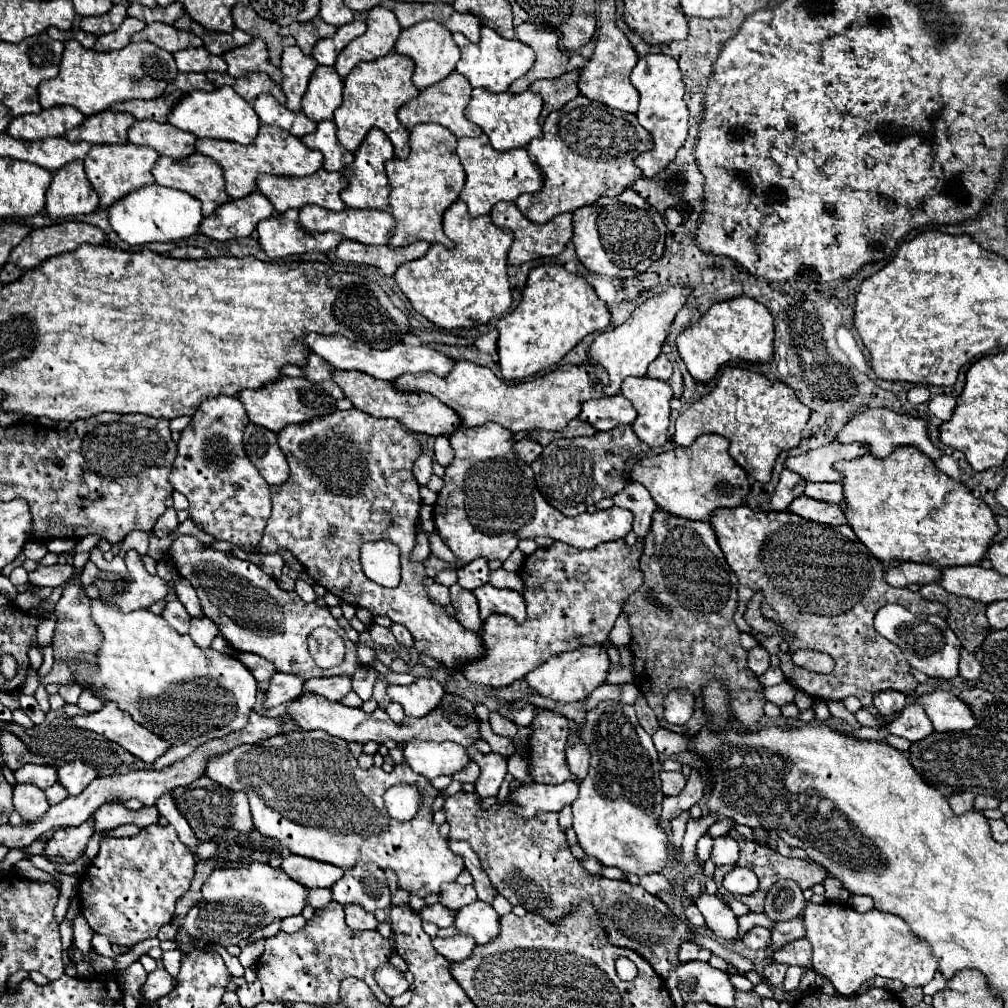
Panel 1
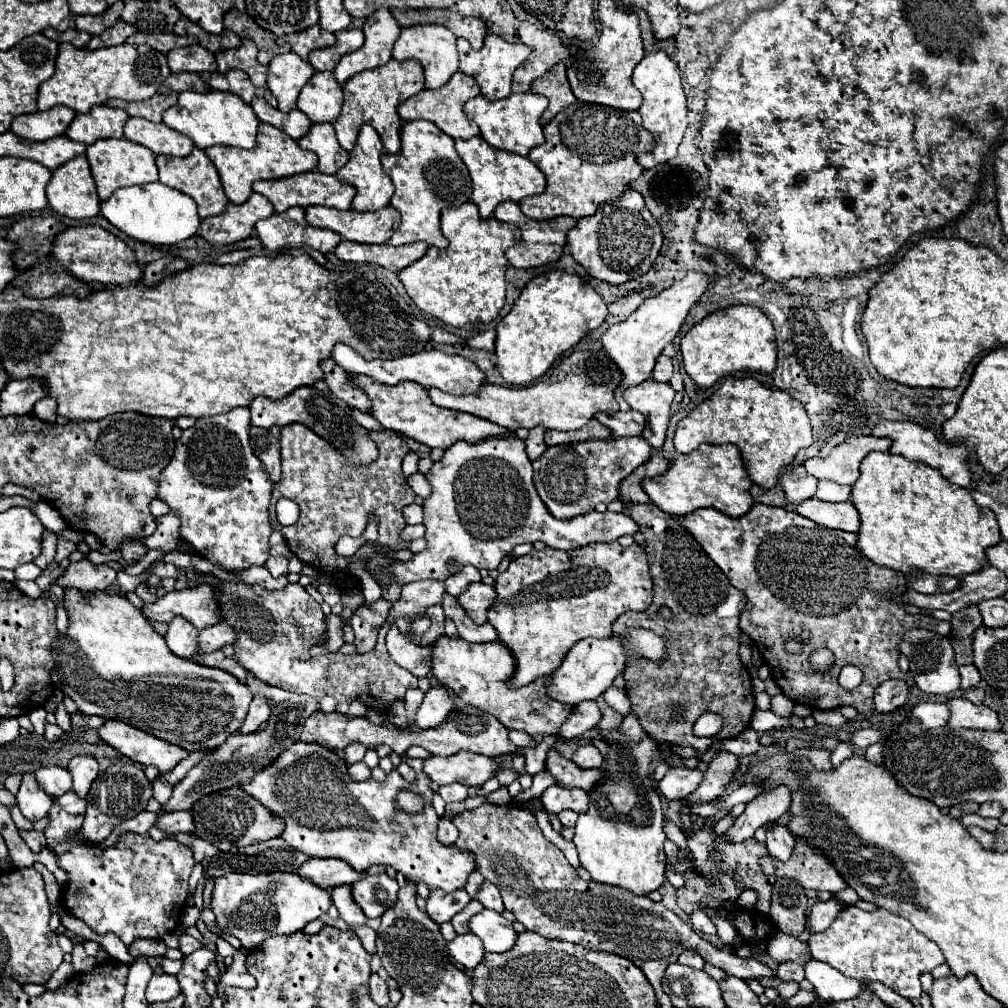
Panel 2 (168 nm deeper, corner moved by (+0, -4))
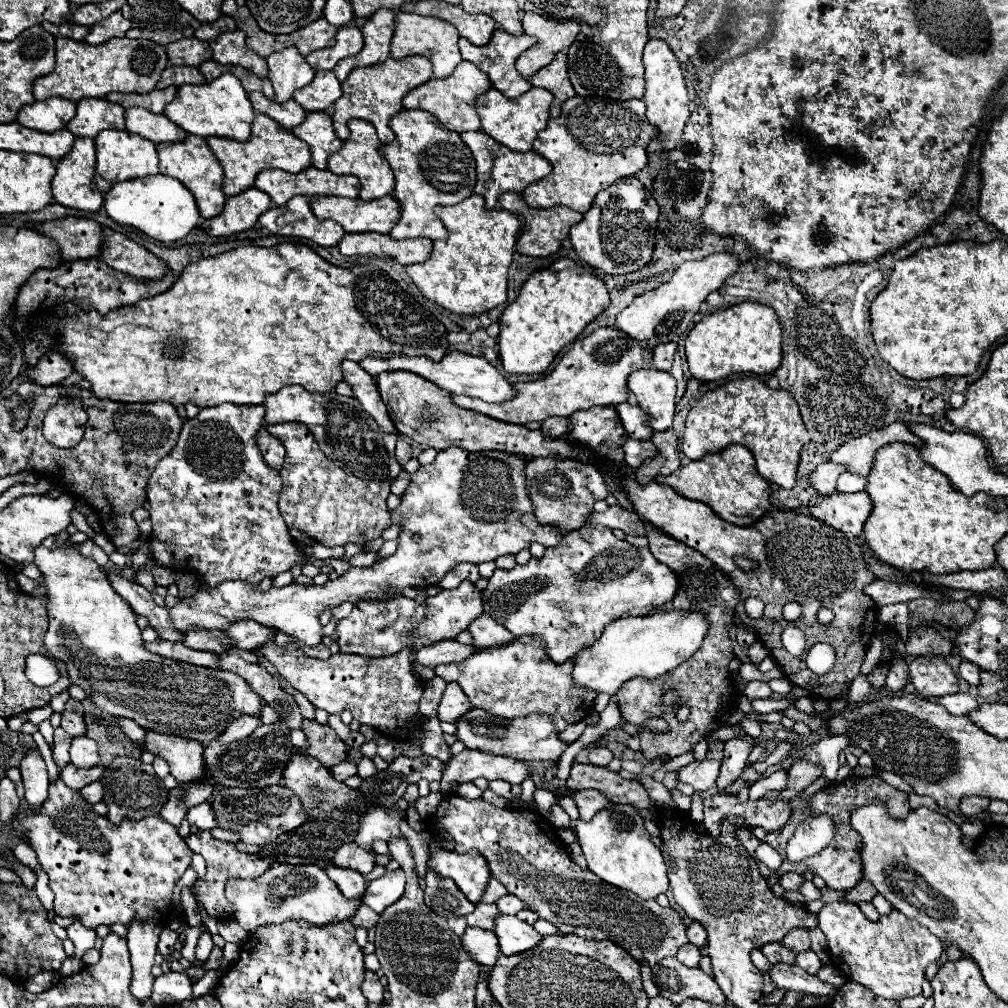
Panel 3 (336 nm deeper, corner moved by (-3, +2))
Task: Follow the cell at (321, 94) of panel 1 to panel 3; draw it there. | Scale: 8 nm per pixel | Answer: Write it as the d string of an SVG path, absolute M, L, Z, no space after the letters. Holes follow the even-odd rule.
M316 72L314 80L294 92L294 100L304 110L330 110L332 104L342 96L342 88L334 72Z

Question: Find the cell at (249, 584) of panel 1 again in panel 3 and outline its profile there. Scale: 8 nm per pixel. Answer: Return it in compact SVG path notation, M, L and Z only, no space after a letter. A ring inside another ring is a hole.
M274 642L264 644L260 650L264 658L278 668L284 680L300 690L316 708L326 710L328 714L342 714L344 710L350 710L354 720L368 724L394 740L408 740L416 734L416 730L420 730L414 716L418 716L418 702L422 698L424 684L414 676L412 664L408 662L412 648L380 660L348 654L334 654L328 660L316 660L308 658L300 648L286 646L284 650Z

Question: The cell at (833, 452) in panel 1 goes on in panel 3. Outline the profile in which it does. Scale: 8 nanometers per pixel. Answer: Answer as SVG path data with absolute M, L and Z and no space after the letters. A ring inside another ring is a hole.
M894 422L886 428L880 430L872 430L860 438L852 438L850 442L842 444L834 454L832 454L832 462L844 462L848 464L850 472L856 472L860 476L868 476L870 468L874 464L874 456L876 450L880 450L886 444L892 442L906 442L912 446L922 446L922 440L916 438L916 434L910 432L908 424L904 422Z

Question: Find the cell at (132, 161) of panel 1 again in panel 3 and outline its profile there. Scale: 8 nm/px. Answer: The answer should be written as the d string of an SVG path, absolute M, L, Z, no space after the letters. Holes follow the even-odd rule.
M104 130L96 138L96 184L100 192L108 192L116 182L158 174L158 152L150 140L134 136L126 130Z

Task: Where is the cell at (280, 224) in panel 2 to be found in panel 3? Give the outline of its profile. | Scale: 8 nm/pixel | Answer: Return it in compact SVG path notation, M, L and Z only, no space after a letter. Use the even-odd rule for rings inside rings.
M294 196L288 204L270 208L260 216L260 224L276 236L306 238L320 246L336 246L346 234L338 222L316 218L304 196Z

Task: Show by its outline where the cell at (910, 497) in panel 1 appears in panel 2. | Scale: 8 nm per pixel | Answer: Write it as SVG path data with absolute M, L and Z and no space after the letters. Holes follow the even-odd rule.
M869 452L861 462L861 476L853 484L851 502L861 516L857 546L871 562L903 574L927 572L959 578L971 572L979 572L987 566L985 550L1001 542L995 514L989 508L977 506L965 488L947 482L931 466L911 462L905 456L893 456L889 452Z

